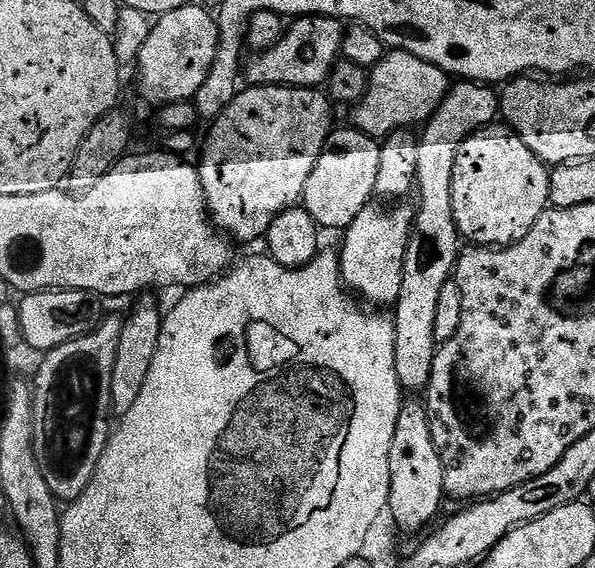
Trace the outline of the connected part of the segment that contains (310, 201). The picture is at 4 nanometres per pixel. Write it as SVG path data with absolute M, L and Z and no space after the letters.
M354 129L348 131L332 130L325 141L321 157L317 157L317 165L313 165L313 173L309 173L309 181L305 181L305 189L301 206L313 217L320 228L339 227L345 229L372 202L377 185L377 164L381 162L380 144L365 133Z

